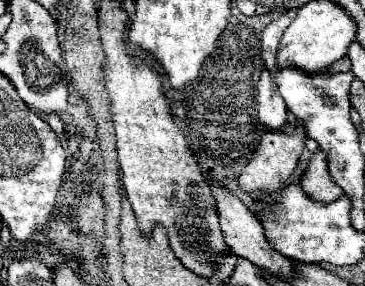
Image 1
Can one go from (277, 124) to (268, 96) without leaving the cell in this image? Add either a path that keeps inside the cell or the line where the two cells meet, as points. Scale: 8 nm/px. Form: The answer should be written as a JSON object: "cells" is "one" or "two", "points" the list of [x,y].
{"cells":"one","points":[[271,117]]}

